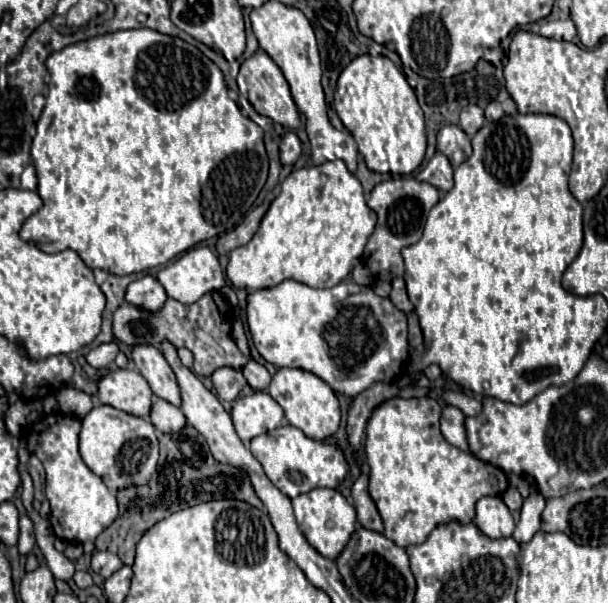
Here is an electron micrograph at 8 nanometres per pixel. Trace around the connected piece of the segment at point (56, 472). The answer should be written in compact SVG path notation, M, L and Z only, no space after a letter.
M45 415L29 427L27 447L37 455L45 467L47 481L45 493L51 501L49 523L55 535L69 543L95 543L97 535L117 519L117 497L115 493L97 477L79 455L79 431L81 421L69 415Z

